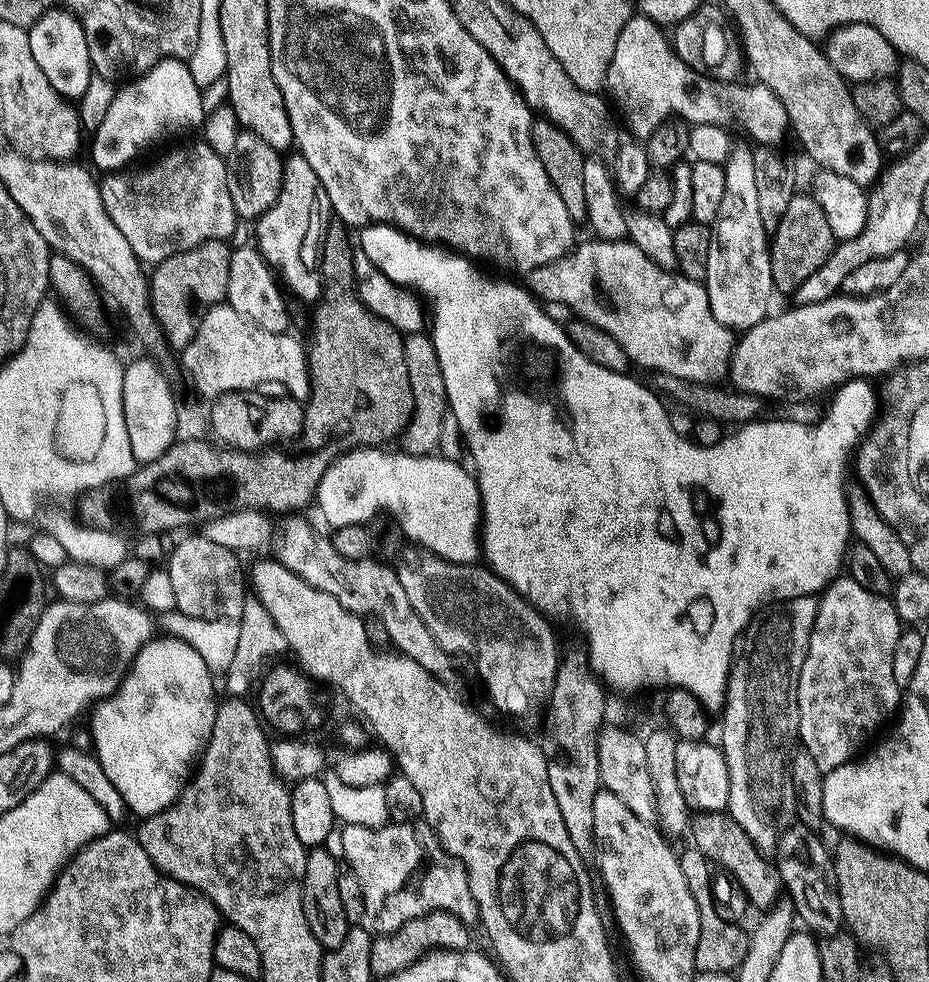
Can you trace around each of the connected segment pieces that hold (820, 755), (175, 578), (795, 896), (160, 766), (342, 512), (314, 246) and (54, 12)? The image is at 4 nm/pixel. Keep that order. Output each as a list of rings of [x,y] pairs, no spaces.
[[[847,574],[832,581],[819,593],[816,617],[812,623],[810,642],[802,662],[794,699],[795,715],[800,719],[799,743],[803,751],[818,762],[818,770],[829,772],[853,759],[867,742],[902,704],[902,690],[894,682],[894,646],[902,625],[888,596],[879,596],[851,580]]]
[[[203,534],[180,540],[166,557],[166,571],[174,586],[176,611],[203,620],[239,621],[246,599],[246,572],[240,569],[241,557]]]
[[[793,823],[778,843],[776,868],[780,873],[781,883],[792,901],[797,919],[817,935],[835,936],[844,926],[841,899],[838,897],[837,874],[834,873],[829,847],[827,849],[817,836],[819,835],[813,829],[804,824]]]
[[[167,634],[159,638],[140,647],[115,694],[100,701],[90,712],[91,747],[95,758],[121,794],[127,811],[136,818],[158,814],[180,797],[180,791],[193,775],[204,747],[208,745],[218,707],[218,699],[212,693],[214,674],[206,662],[202,662],[202,654],[184,640],[175,640]]]
[[[369,446],[353,448],[351,452],[339,456],[326,474],[322,474],[320,485],[316,487],[315,507],[320,507],[329,529],[362,524],[368,526],[381,514],[392,512],[391,519],[405,537],[412,539],[413,545],[427,550],[434,556],[441,556],[452,564],[474,564],[481,559],[482,545],[480,530],[480,487],[476,485],[475,475],[463,468],[460,460],[448,460],[439,454],[411,456],[403,450],[384,452],[383,447]]]
[[[296,150],[284,160],[282,186],[274,206],[270,206],[270,210],[266,210],[254,224],[256,228],[254,244],[260,255],[282,281],[283,287],[289,293],[292,291],[298,299],[305,300],[308,306],[315,305],[320,299],[322,287],[318,265],[322,233],[326,227],[324,208],[326,212],[326,197],[322,182],[318,174],[314,174],[310,162],[306,162],[304,155]]]
[[[52,6],[39,16],[27,29],[27,33],[30,38],[30,54],[34,54],[34,62],[38,62],[50,86],[65,100],[79,101],[86,94],[86,88],[94,75],[90,60],[90,42],[86,38],[84,27],[80,25],[80,19],[70,10],[64,9],[63,12],[62,9]]]

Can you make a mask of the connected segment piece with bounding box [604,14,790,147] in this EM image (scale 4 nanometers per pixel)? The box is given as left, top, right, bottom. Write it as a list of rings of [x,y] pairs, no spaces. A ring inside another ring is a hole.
[[[634,14],[627,20],[622,31],[618,34],[617,45],[614,46],[614,55],[611,58],[607,76],[604,79],[605,91],[610,91],[609,97],[619,112],[621,121],[626,122],[633,139],[647,141],[650,134],[664,124],[665,120],[677,118],[683,120],[690,126],[718,125],[723,128],[730,128],[732,124],[738,124],[754,140],[759,147],[777,147],[782,144],[785,134],[788,134],[790,125],[789,115],[786,108],[779,101],[774,90],[759,82],[752,84],[738,84],[736,80],[712,79],[702,75],[701,72],[686,66],[678,58],[675,49],[671,45],[669,37],[665,34],[663,27],[652,19],[641,14]]]

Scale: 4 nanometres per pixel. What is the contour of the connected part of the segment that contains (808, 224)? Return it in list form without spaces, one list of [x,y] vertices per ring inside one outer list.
[[[797,194],[786,206],[786,214],[778,222],[775,232],[770,236],[770,255],[772,258],[772,287],[777,293],[788,292],[794,294],[818,266],[830,258],[836,249],[838,239],[831,232],[830,224],[826,220],[822,206],[812,194]]]

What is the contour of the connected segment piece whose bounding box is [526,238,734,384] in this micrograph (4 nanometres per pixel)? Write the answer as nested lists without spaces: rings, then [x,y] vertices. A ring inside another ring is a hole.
[[[627,238],[623,240],[591,239],[586,241],[585,244],[583,242],[577,243],[574,250],[569,252],[567,256],[563,256],[557,260],[551,260],[527,272],[526,287],[528,291],[541,302],[564,302],[569,307],[573,317],[588,320],[592,324],[597,324],[602,330],[606,330],[606,334],[610,334],[610,338],[616,339],[618,346],[622,346],[622,350],[626,350],[629,361],[635,367],[637,364],[640,368],[648,368],[647,370],[653,370],[655,372],[665,372],[674,378],[682,378],[694,384],[723,381],[728,374],[728,364],[732,361],[734,332],[733,329],[722,326],[722,322],[718,322],[718,318],[714,318],[714,314],[710,310],[708,292],[704,289],[703,283],[698,280],[691,280],[689,276],[683,275],[679,271],[658,266],[650,258],[646,258],[646,254],[642,250],[638,250],[638,246],[634,246],[631,240]]]

